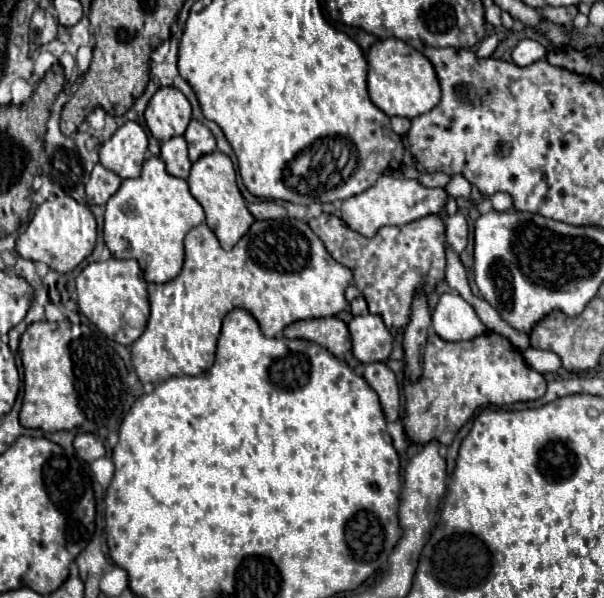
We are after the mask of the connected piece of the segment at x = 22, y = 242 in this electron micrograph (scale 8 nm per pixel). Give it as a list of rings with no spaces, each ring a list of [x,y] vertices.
[[[52,196],[40,204],[28,228],[16,240],[16,252],[32,262],[44,262],[56,272],[72,272],[88,258],[96,244],[96,220],[88,206],[78,204],[68,196]]]

